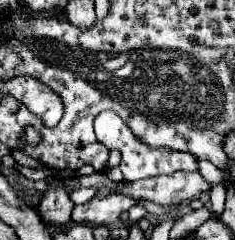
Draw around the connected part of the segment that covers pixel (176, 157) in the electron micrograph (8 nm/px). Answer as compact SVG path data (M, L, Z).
M113 110L101 112L94 120L94 130L97 138L101 140L101 144L109 146L109 148L117 148L123 156L119 168L123 172L125 180L141 180L141 178L149 178L149 176L159 176L159 174L173 174L177 170L187 170L187 172L197 172L197 162L193 154L187 152L175 152L175 150L167 150L167 148L151 148L141 144L133 132L125 126L125 122Z

